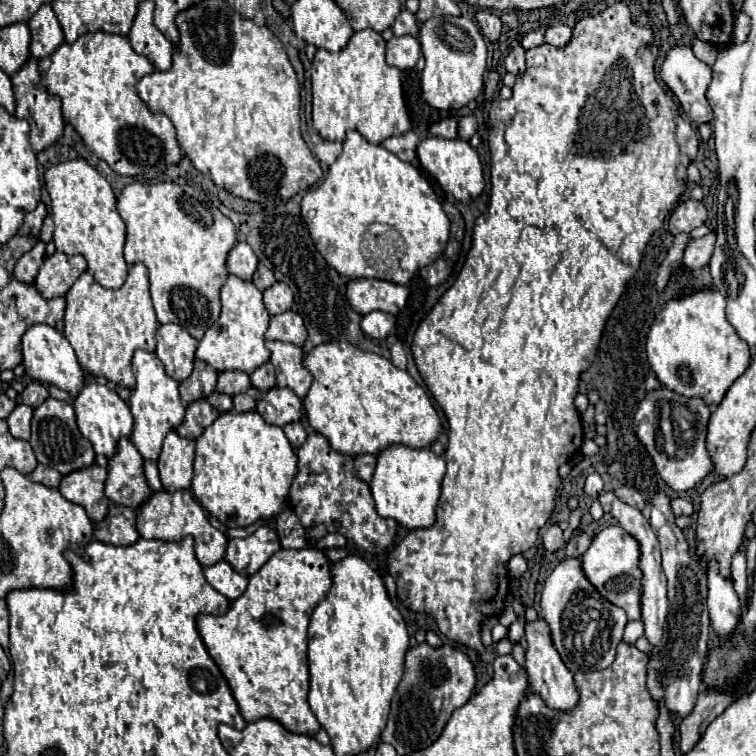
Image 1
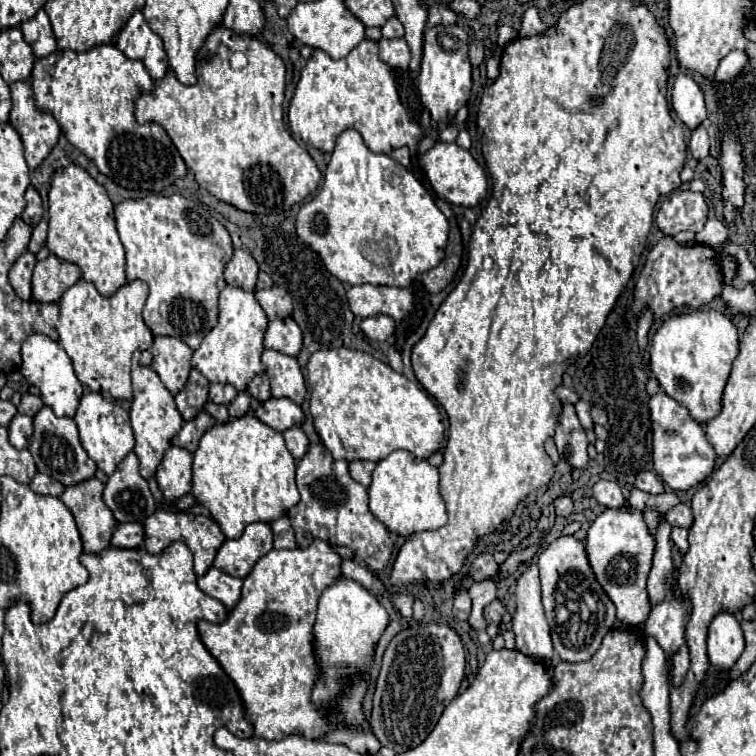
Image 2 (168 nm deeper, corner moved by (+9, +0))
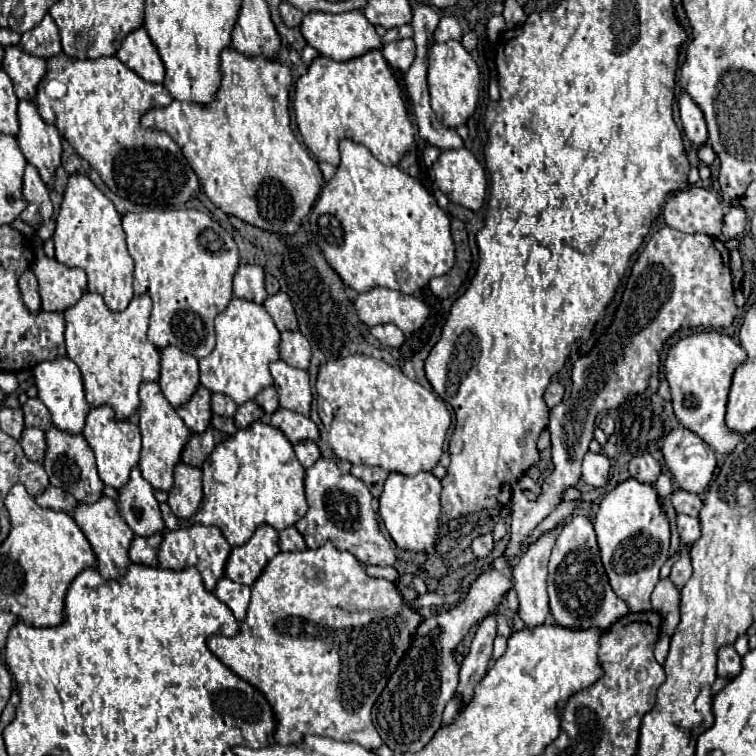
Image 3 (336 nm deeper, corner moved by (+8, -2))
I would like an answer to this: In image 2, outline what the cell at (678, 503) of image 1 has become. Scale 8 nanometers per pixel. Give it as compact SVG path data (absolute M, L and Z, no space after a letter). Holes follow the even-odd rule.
M679 505L679 507L673 507L671 511L665 513L667 521L673 525L673 527L685 527L689 529L693 525L693 513L687 505Z

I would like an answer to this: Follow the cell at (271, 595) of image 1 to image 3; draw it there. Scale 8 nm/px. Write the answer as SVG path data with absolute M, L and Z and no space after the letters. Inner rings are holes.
M326 541L318 549L274 555L252 585L252 599L238 635L212 635L208 639L208 649L240 679L264 693L276 717L276 743L298 743L306 733L310 733L332 737L336 741L356 741L364 749L374 751L382 745L382 739L370 719L372 705L398 661L408 651L410 635L416 631L418 621L422 621L422 617L404 607L402 593L394 583L368 577L352 553L338 551L330 541Z

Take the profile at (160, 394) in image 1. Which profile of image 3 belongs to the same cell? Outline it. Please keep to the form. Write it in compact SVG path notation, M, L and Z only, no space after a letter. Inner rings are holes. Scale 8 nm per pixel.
M156 381L140 385L140 433L142 433L142 453L140 453L140 471L142 477L154 487L162 491L170 491L174 485L172 469L180 461L180 453L190 437L190 429L178 417L174 407L164 397L160 385Z

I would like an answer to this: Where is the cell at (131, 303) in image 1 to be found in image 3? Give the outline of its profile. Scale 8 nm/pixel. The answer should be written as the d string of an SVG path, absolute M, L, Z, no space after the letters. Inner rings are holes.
M86 291L80 301L64 311L66 351L80 367L90 407L110 405L118 419L130 417L138 405L138 387L144 381L158 381L160 349L148 345L148 317L152 301L148 295L134 295L124 311L112 313L98 293Z

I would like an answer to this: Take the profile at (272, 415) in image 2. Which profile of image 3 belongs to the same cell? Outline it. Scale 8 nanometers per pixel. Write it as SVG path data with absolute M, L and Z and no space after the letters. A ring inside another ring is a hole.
M278 409L270 415L270 425L280 429L290 443L298 441L316 441L318 439L318 427L310 417L304 417L300 413L292 413L290 409Z

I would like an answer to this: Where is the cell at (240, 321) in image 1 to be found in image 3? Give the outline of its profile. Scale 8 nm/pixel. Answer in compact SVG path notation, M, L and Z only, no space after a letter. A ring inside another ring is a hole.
M234 297L216 317L216 347L208 357L200 359L200 383L210 393L224 393L238 405L254 399L260 389L272 385L268 365L278 361L280 331L262 305Z

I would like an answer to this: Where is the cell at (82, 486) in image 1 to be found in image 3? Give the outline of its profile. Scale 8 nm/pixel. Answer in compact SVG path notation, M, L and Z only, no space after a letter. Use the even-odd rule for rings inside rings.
M102 495L96 503L78 503L72 511L70 511L72 519L78 523L78 527L82 529L82 533L86 535L86 539L92 545L92 551L96 555L96 565L98 571L104 579L116 579L120 575L124 575L126 567L130 565L128 559L128 545L134 537L132 529L128 529L128 525L120 519L118 515L118 507L114 503L114 499Z

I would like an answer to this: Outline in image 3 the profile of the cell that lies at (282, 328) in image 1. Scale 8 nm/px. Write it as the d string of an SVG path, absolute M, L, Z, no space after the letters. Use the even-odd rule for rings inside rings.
M284 331L280 339L280 359L292 367L308 369L310 343L300 331Z

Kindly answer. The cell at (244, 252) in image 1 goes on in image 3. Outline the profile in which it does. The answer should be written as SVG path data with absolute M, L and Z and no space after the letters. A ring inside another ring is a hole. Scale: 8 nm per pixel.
M240 265L234 275L234 295L254 303L266 299L264 289L264 271L260 265Z

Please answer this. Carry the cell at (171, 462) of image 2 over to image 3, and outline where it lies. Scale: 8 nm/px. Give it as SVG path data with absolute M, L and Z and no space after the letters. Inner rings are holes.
M182 461L174 467L174 487L168 491L168 505L180 519L192 517L200 507L200 469L184 465Z

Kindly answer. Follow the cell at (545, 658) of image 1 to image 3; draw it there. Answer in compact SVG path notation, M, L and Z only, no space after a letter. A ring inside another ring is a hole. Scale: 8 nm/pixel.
M556 527L552 529L548 535L544 535L542 539L538 539L520 559L520 563L514 567L512 571L512 589L518 593L518 599L520 599L520 607L518 607L518 615L520 619L524 621L524 627L528 629L534 629L534 627L540 627L546 623L548 619L548 593L546 593L546 575L548 575L548 557L550 557L550 551L554 547L554 539L556 535L560 533L562 527Z

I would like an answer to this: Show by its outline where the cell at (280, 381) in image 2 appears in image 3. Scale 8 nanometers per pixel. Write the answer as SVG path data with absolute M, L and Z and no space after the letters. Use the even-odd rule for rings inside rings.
M274 361L270 365L270 373L274 379L274 387L278 391L280 407L292 409L302 415L310 415L310 383L308 383L308 373L304 369L296 369L286 365L284 361Z

